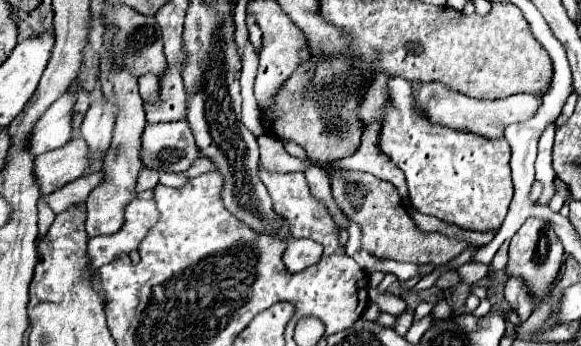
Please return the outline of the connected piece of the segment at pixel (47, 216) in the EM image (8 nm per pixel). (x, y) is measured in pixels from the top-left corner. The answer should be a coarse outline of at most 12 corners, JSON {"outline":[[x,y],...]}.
{"outline":[[38,201],[38,229],[40,237],[54,221],[54,211],[44,201]]}

